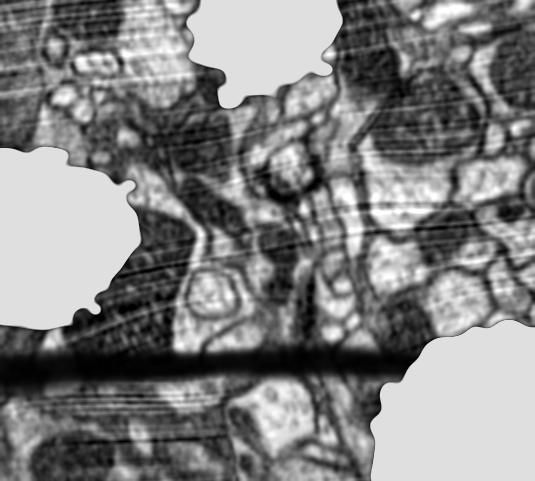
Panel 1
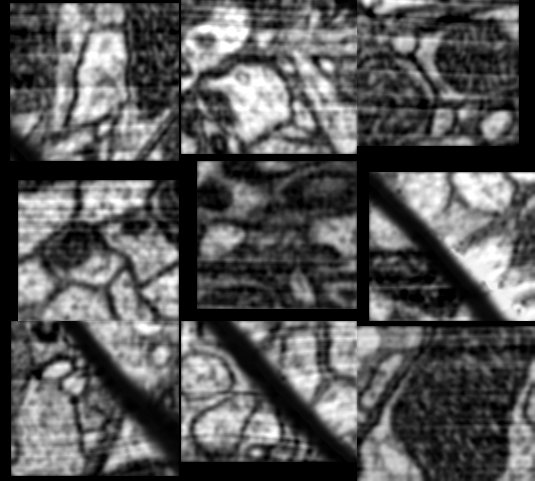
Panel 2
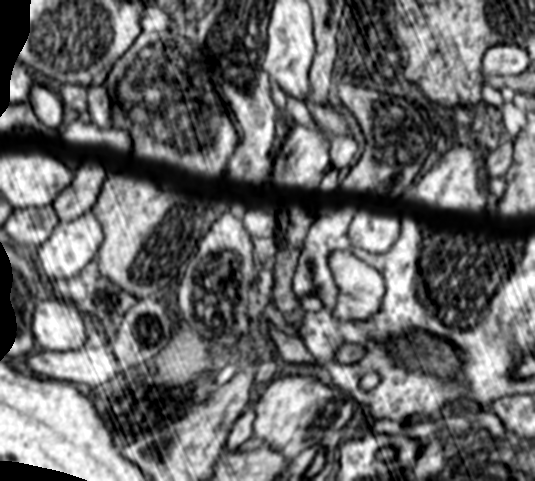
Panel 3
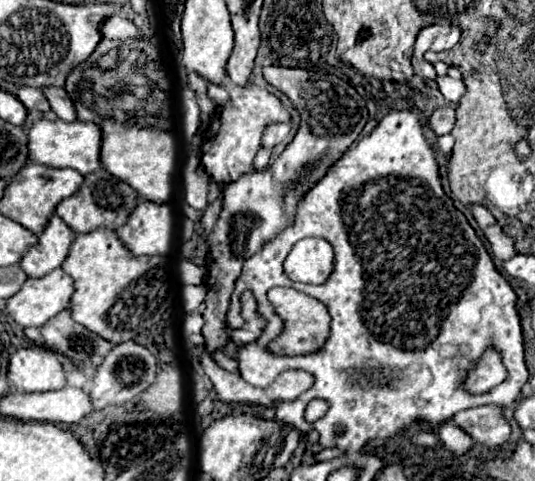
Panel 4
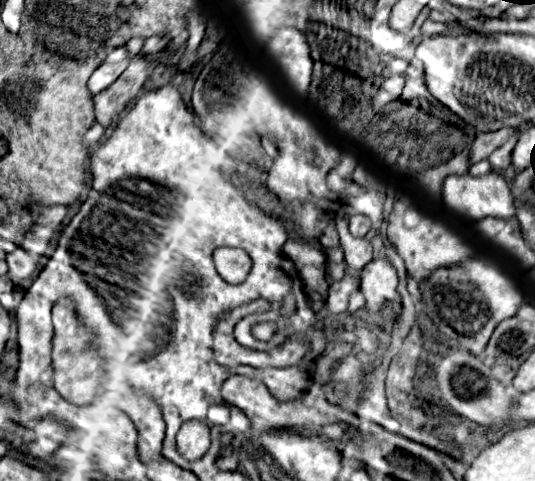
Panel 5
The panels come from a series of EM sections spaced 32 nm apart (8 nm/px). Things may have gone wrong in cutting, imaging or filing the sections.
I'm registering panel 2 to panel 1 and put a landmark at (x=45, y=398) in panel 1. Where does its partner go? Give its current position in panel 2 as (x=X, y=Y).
(x=205, y=256)

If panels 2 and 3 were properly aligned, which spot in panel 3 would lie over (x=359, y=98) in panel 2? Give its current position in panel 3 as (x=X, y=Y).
(x=185, y=82)

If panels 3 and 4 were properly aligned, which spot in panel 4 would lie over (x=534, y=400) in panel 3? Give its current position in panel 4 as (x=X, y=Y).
(x=494, y=409)

